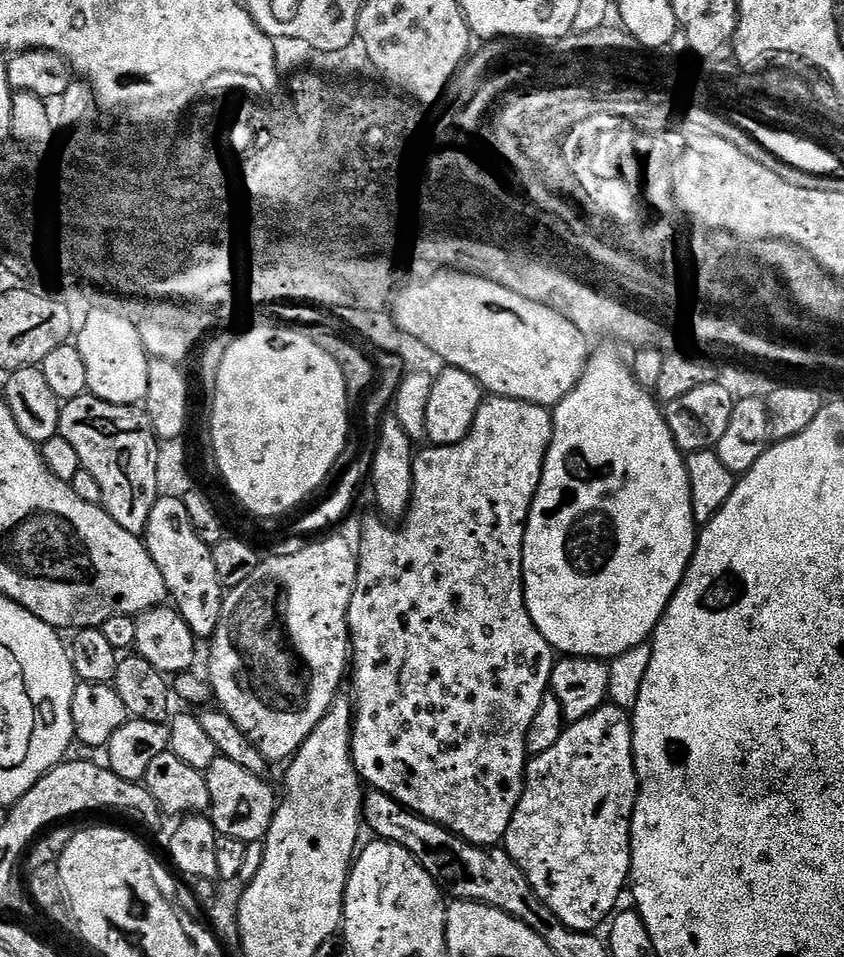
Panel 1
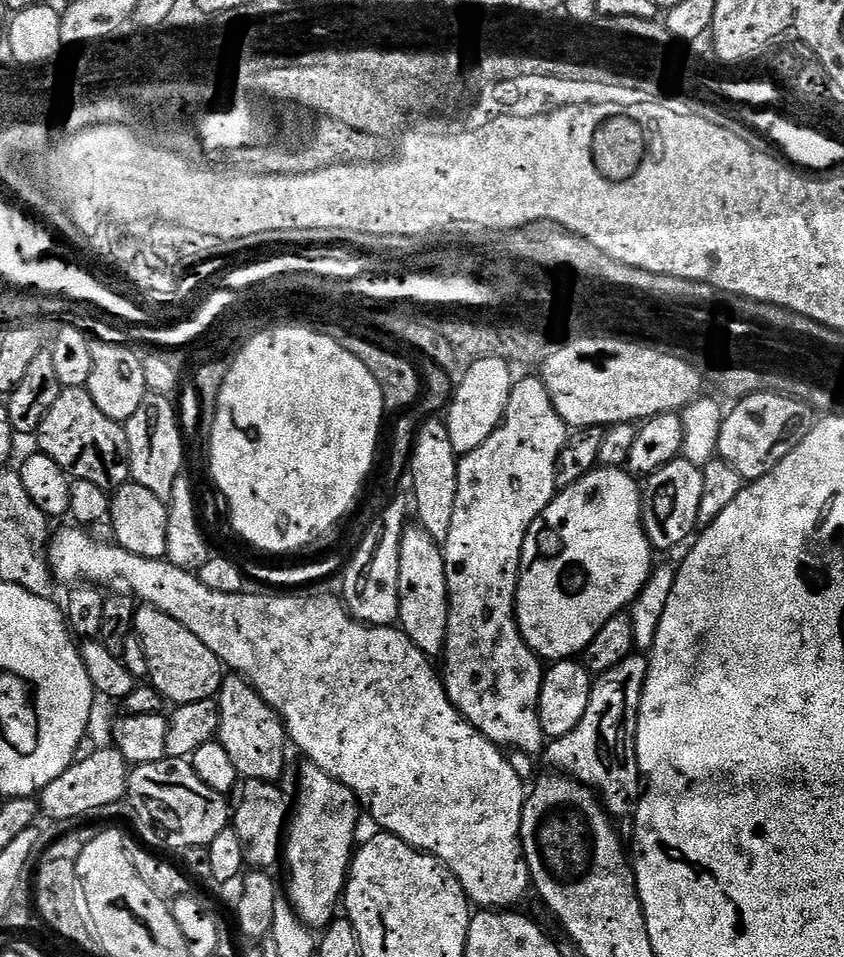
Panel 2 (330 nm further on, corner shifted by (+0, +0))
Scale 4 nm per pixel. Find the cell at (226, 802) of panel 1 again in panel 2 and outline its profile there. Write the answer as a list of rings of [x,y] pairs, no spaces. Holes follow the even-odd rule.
[[[244,780],[235,797],[230,826],[242,841],[242,858],[249,869],[272,870],[275,864],[277,867],[281,863],[286,825],[290,819],[290,800],[284,797],[280,786],[270,780]]]

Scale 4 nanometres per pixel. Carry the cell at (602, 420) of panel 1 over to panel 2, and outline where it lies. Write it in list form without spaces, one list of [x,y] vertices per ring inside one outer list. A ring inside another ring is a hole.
[[[600,466],[586,473],[584,477],[578,478],[569,488],[559,489],[556,496],[546,506],[546,510],[542,510],[542,514],[530,526],[530,530],[526,534],[526,542],[522,546],[520,577],[516,583],[516,620],[520,624],[520,633],[523,634],[524,641],[536,651],[536,655],[544,662],[579,657],[584,649],[590,646],[590,642],[594,642],[594,634],[598,634],[598,630],[602,630],[602,626],[606,626],[606,622],[610,622],[610,618],[621,615],[646,586],[654,567],[652,555],[654,555],[652,543],[648,541],[644,533],[642,488],[637,477],[633,476],[631,472],[623,467]]]

